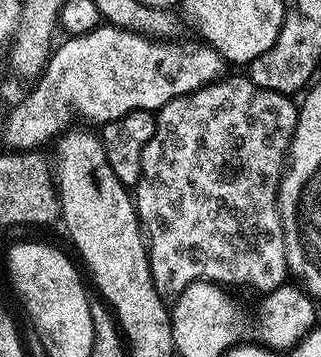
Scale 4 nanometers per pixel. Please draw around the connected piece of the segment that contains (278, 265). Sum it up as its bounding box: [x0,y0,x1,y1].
[135,74,297,301]

